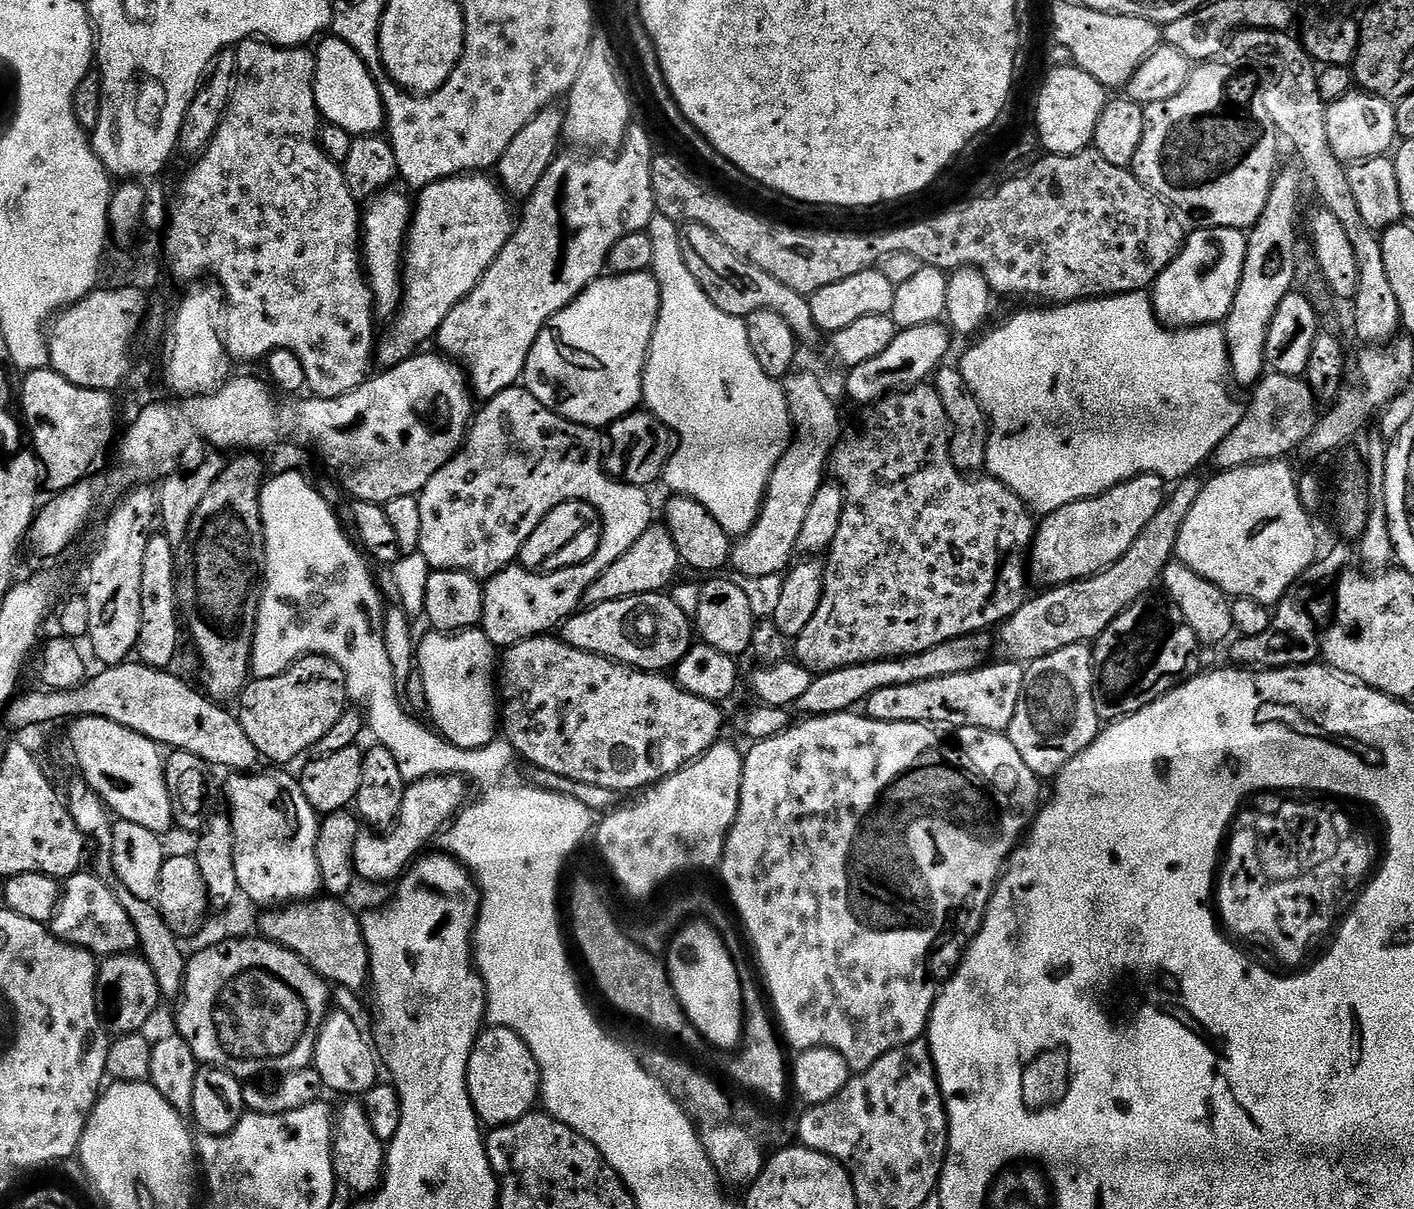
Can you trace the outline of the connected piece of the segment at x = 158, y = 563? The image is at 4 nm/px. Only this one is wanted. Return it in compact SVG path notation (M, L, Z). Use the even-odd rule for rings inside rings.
M152 534L146 542L146 558L142 558L142 630L135 655L139 663L165 670L173 667L180 652L180 632L182 636L182 608L176 605L176 552L167 536Z

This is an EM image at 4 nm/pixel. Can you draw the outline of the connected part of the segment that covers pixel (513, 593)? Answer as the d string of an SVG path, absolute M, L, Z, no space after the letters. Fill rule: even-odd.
M517 386L502 390L485 408L475 413L464 447L456 453L418 494L422 510L422 538L419 555L426 558L429 569L449 568L468 572L471 576L485 578L496 576L484 584L484 609L479 627L490 642L503 650L512 645L542 636L559 629L569 616L585 603L590 586L606 571L646 530L654 523L652 504L639 484L623 484L613 480L604 469L606 440L595 428L575 424L554 410L542 406L527 387ZM567 500L582 500L593 504L604 522L599 550L586 562L564 568L560 572L528 572L513 566L509 572L501 572L519 557L526 540L537 529L546 514Z

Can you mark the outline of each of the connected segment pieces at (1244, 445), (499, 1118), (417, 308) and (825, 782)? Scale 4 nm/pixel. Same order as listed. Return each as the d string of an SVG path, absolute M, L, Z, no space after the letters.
M1272 372L1255 385L1252 394L1253 404L1245 407L1242 422L1238 422L1238 426L1234 426L1234 430L1230 430L1230 434L1226 434L1216 447L1214 461L1217 469L1240 468L1262 460L1288 458L1316 428L1318 401L1307 379Z
M488 1026L481 1031L468 1063L468 1093L484 1126L513 1124L537 1107L542 1096L540 1067L515 1030Z
M484 174L450 176L419 189L402 261L404 298L394 317L396 325L392 333L378 344L378 360L384 366L401 364L419 349L416 348L419 344L439 333L446 314L478 286L502 246L512 237L513 201L495 179L486 177Z
M851 711L800 718L782 730L782 734L755 741L752 749L747 749L740 809L728 835L718 873L728 887L728 896L736 907L735 915L743 931L746 936L748 931L756 947L756 956L764 971L762 980L787 1047L795 1050L832 1048L846 1058L853 1073L859 1074L874 1066L882 1054L890 1054L890 1050L906 1046L927 1033L928 1019L932 1017L932 1007L936 1005L938 995L938 984L928 973L928 955L943 936L949 936L948 944L957 954L963 953L980 933L992 892L1003 876L1013 850L1032 827L1032 821L1041 807L1042 780L1034 774L1034 770L1030 770L1030 766L1026 766L1022 754L1014 750L1014 742L1010 742L1005 733L961 727L955 748L952 744L943 744L936 733L939 731L927 724L878 722L871 720L867 714L856 715L855 711Z

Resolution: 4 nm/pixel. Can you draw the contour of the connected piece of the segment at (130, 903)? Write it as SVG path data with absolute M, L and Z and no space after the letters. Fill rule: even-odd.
M76 778L76 781L69 786L68 792L66 791L66 803L78 830L82 830L82 834L89 841L96 840L97 846L100 847L100 853L96 856L94 871L114 890L118 902L122 902L122 910L126 910L126 914L130 914L130 922L134 922L134 930L138 930L139 955L143 956L144 961L150 966L150 970L154 970L154 982L158 982L161 997L165 1001L172 999L175 1001L184 991L184 975L188 969L188 960L186 955L184 956L183 950L180 949L182 947L181 941L170 930L170 926L166 926L166 922L155 903L130 894L130 890L126 890L126 886L122 886L122 882L117 878L116 871L112 868L113 821L108 820L108 816L110 817L109 809L98 793L88 787L83 778Z

